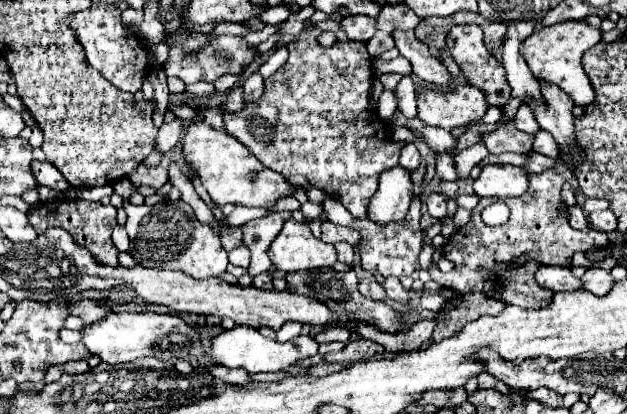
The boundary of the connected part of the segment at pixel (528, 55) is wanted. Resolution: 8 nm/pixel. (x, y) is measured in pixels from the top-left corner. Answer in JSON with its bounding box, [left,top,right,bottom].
[521,22,601,106]

